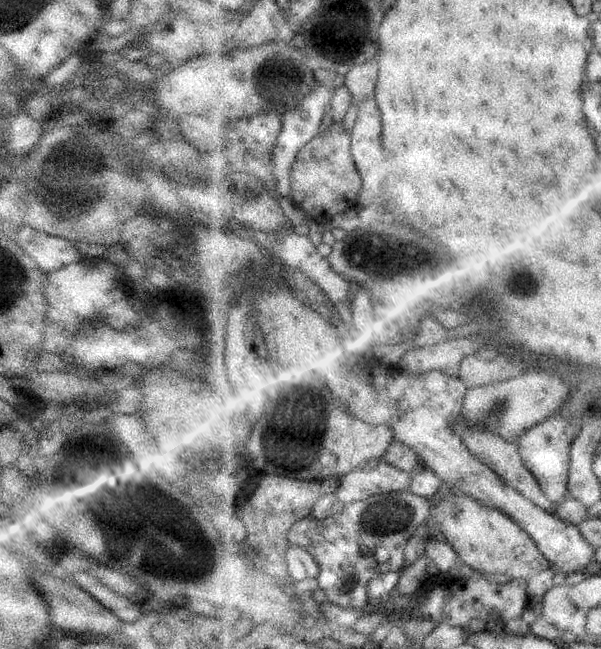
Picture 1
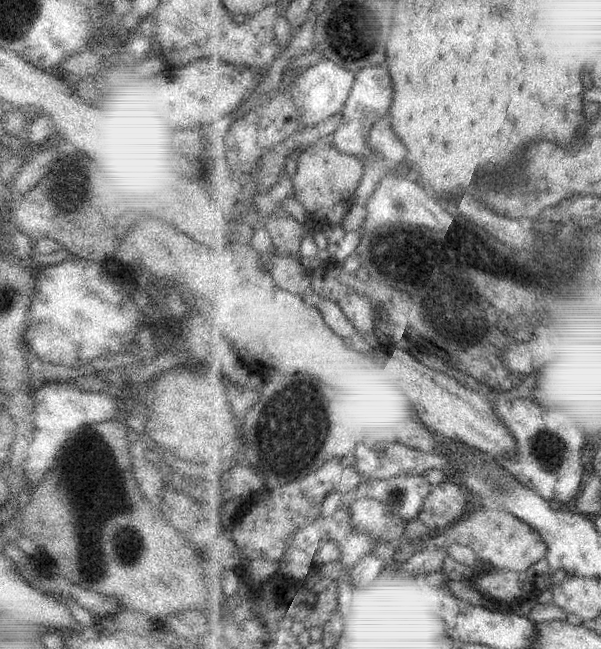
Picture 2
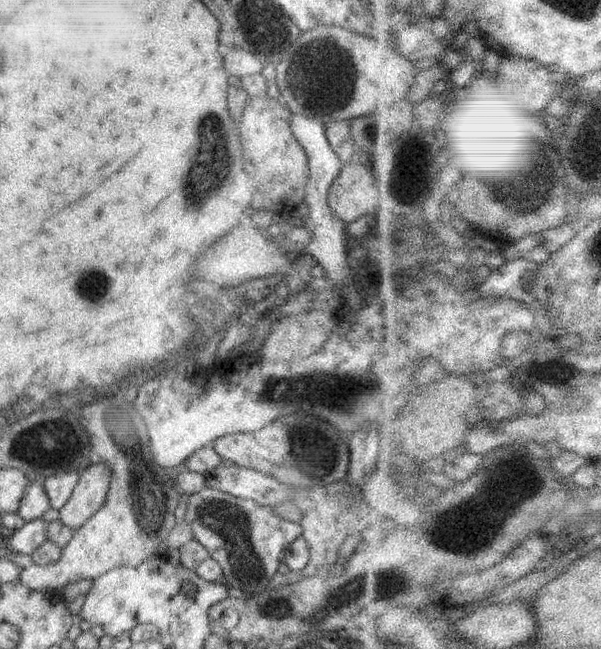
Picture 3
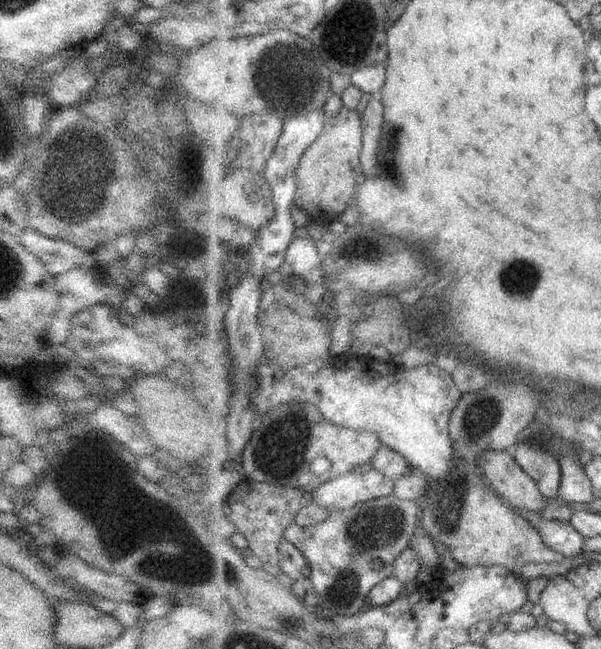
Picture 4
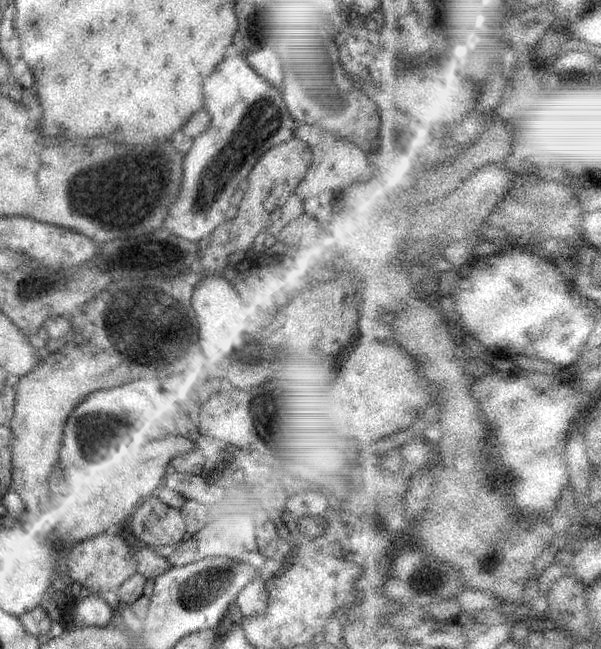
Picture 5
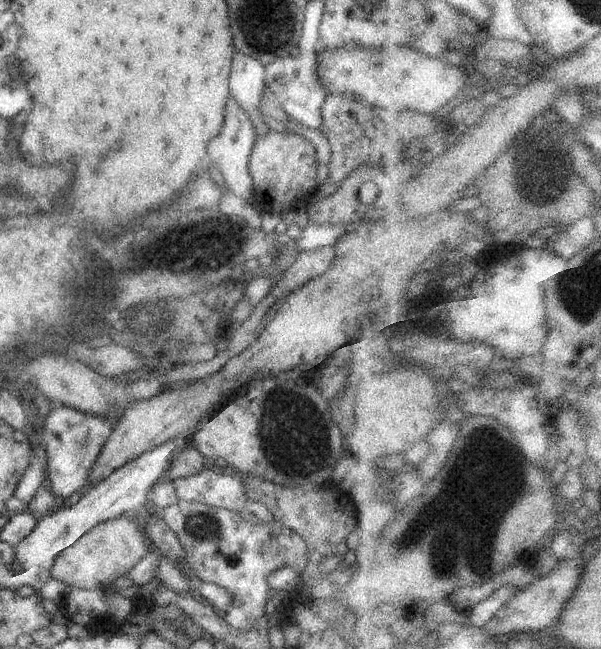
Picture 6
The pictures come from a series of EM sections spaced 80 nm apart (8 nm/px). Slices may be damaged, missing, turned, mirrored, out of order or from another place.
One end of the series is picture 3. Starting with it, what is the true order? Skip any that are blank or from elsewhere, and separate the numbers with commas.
3, 4, 1, 6, 2, 5

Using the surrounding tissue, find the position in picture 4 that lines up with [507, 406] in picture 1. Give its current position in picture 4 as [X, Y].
[498, 408]

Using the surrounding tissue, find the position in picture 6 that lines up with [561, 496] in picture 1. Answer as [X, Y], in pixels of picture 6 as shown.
[57, 492]

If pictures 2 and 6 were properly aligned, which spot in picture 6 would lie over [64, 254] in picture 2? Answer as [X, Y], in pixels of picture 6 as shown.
[547, 238]

